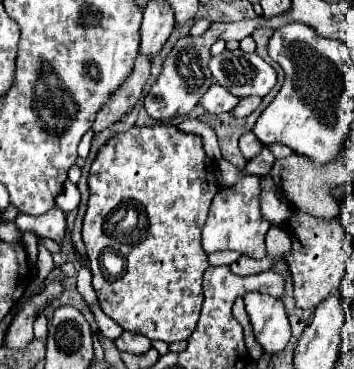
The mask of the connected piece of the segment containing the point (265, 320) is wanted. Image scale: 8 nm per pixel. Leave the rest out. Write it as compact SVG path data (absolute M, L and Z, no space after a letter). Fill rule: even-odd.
M248 293L244 297L250 323L254 327L256 341L266 353L278 353L286 347L290 339L290 323L280 299L262 293Z

